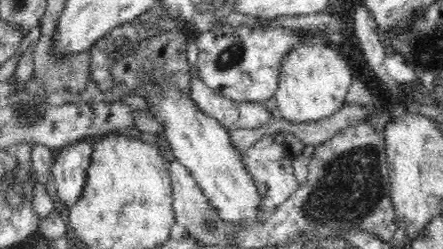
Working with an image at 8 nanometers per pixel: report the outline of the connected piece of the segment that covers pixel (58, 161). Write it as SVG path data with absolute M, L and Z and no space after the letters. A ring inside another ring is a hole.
M92 143L69 144L56 150L51 167L60 201L69 205L82 195L86 181L86 169L90 165Z

